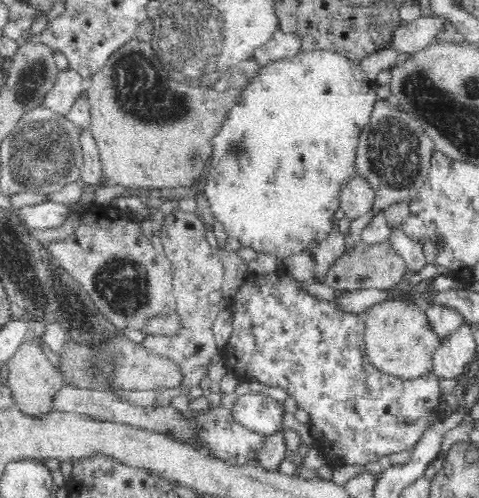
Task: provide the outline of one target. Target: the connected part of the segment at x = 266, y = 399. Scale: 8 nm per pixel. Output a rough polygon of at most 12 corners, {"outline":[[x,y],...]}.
{"outline":[[244,394],[231,412],[242,426],[270,436],[283,428],[283,402]]}

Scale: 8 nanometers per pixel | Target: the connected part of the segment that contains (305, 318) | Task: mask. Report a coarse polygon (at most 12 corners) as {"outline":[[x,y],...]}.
{"outline":[[286,272],[232,295],[224,358],[283,388],[328,465],[412,450],[434,372],[365,354],[365,317]]}

